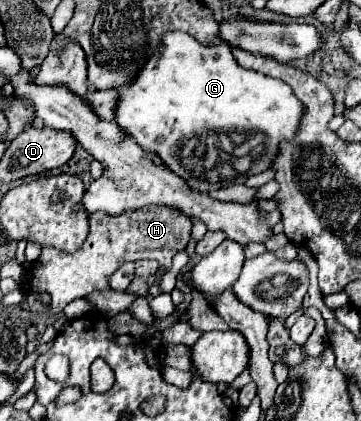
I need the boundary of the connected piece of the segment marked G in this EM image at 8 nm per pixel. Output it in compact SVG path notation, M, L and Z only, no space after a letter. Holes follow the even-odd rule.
M169 32L163 36L163 44L161 48L149 58L149 62L143 66L143 70L137 74L137 78L129 84L119 88L121 92L121 100L119 100L119 108L117 108L117 122L119 126L137 140L137 144L147 150L147 152L155 152L159 154L159 158L181 178L187 180L187 184L193 190L199 190L199 180L209 180L209 182L217 182L223 180L225 186L235 184L235 164L239 160L247 160L245 164L245 178L251 174L257 174L257 154L261 154L261 142L265 140L265 170L271 166L273 158L279 154L279 146L281 142L289 142L297 136L297 126L301 126L301 114L305 112L305 106L301 106L301 100L297 100L297 96L293 94L291 86L265 76L261 72L255 70L247 70L241 68L235 58L231 56L231 48L227 44L219 44L219 46L203 46L199 44L193 36L189 36L187 32ZM227 128L237 128L237 130L247 130L247 132L257 132L265 138L249 138L249 146L251 146L251 154L247 154L245 158L241 156L233 156L233 154L223 154L223 160L219 160L213 168L195 168L193 160L199 158L197 156L181 156L179 158L183 162L177 162L177 158L173 158L173 154L177 154L177 146L183 146L187 140L191 138L199 138L207 132L227 132ZM185 166L189 166L193 172L185 174Z

